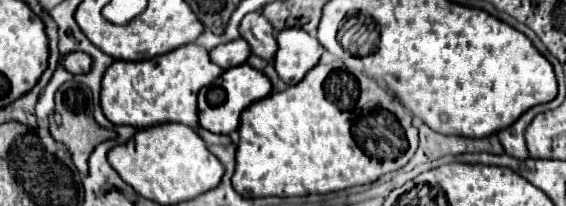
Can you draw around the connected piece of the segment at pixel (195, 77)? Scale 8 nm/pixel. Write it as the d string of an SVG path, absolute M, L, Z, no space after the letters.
M189 43L181 49L151 61L115 61L103 77L101 107L113 125L131 125L145 129L161 123L183 123L197 127L197 95L199 89L215 81L223 71L209 59L209 51Z

